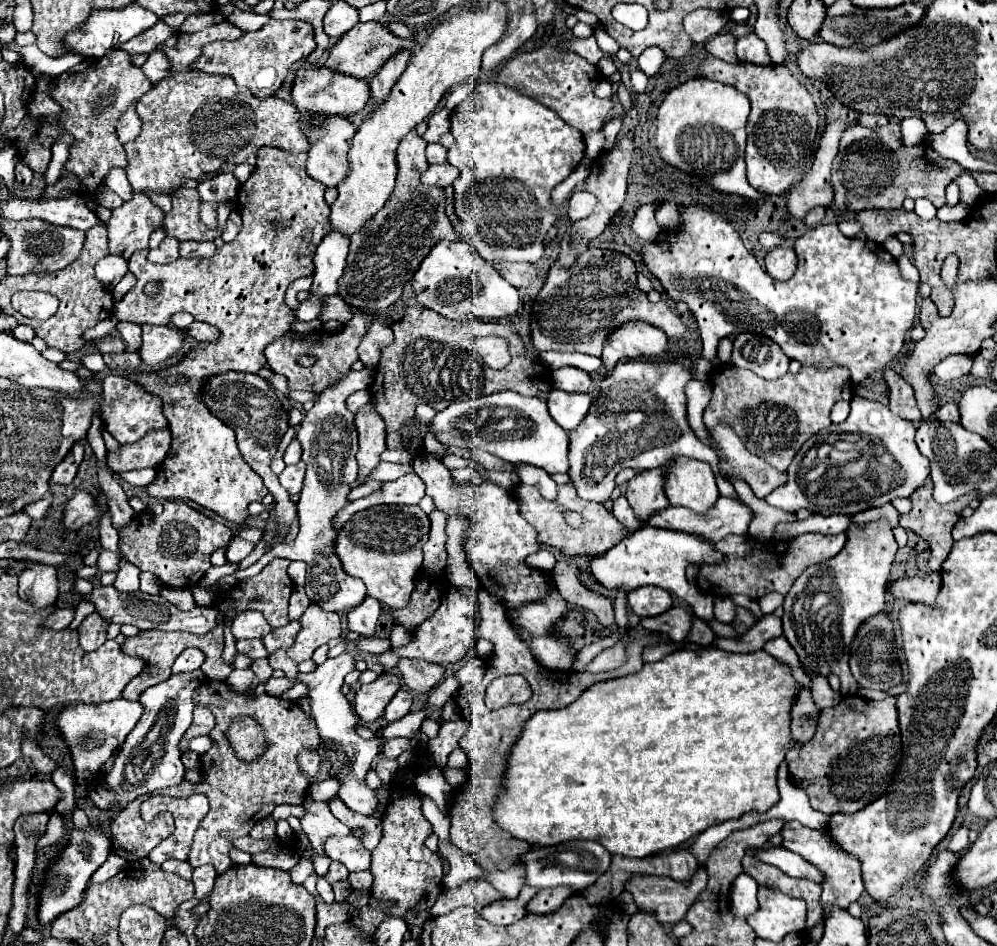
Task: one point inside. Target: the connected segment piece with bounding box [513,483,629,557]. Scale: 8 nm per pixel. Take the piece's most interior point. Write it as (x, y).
(599, 531)

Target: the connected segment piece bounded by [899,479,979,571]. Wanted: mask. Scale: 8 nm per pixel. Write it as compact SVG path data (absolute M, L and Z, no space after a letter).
M927 479L927 481L919 487L919 491L915 491L915 493L911 495L911 499L913 499L913 509L911 509L907 515L899 515L899 525L905 527L905 529L911 529L913 533L917 533L921 539L925 539L925 541L931 545L929 567L931 567L933 571L941 571L941 565L943 565L943 561L947 559L947 555L949 555L949 551L951 551L951 547L953 547L953 539L949 539L949 533L951 533L951 529L955 527L955 523L961 519L961 511L969 505L969 501L975 499L975 497L979 497L979 491L971 491L971 493L967 493L967 495L959 497L957 501L947 503L947 505L939 505L939 503L933 499L931 491L933 491L933 483L931 483L931 479Z

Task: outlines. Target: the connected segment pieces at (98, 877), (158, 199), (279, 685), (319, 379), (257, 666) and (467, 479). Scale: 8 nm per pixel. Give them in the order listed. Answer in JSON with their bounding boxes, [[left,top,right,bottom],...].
[[91,853,127,883],[147,191,172,213],[265,677,291,697],[263,315,391,391],[249,659,271,683],[451,465,483,485]]

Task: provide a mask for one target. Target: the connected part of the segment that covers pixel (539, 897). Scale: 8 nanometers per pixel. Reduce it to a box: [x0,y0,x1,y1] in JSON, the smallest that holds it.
[527,887,573,913]

